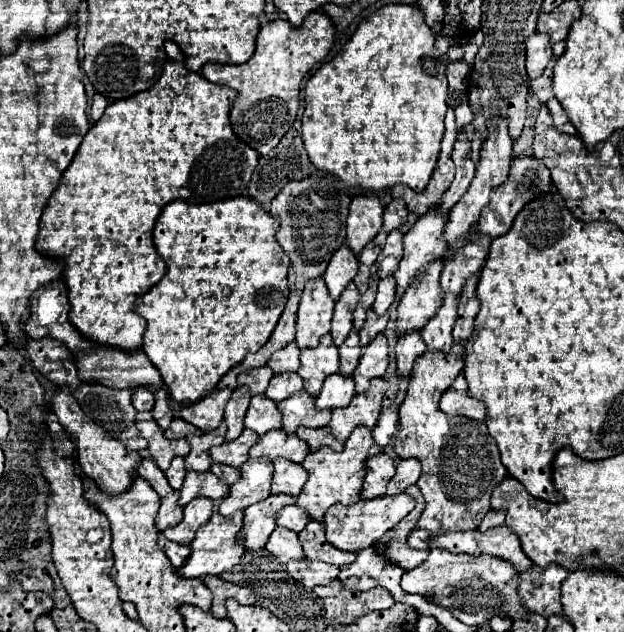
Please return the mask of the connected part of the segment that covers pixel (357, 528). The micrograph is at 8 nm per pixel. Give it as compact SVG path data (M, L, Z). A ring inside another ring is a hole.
M400 493L396 497L376 497L376 499L360 499L354 505L332 505L324 515L324 529L326 539L342 551L358 553L366 547L372 547L388 529L392 529L398 521L402 521L410 511L414 509L414 499L406 493Z

